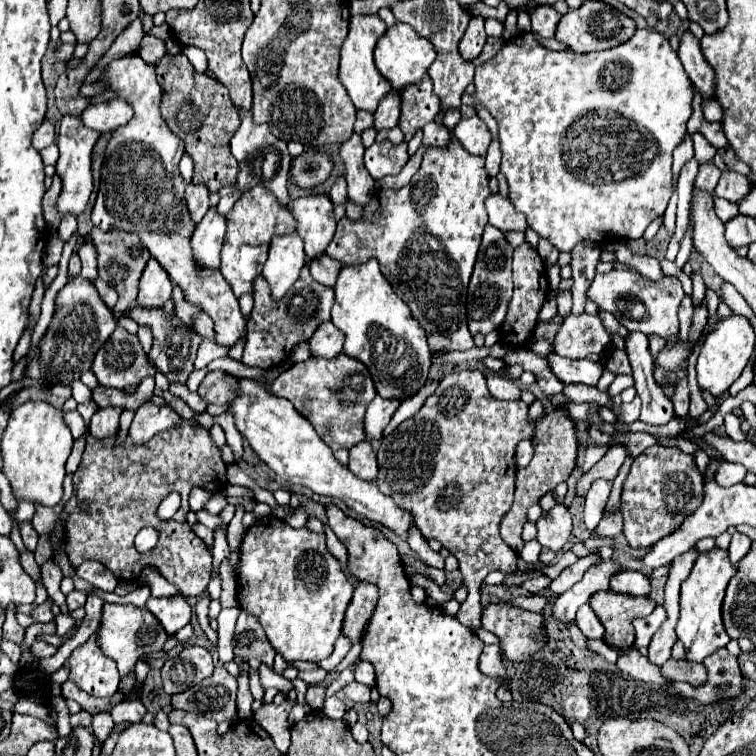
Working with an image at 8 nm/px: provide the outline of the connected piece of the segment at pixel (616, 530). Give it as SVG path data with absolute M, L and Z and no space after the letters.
M613 510L601 518L597 528L591 532L591 536L619 536L623 530L623 516L619 510Z

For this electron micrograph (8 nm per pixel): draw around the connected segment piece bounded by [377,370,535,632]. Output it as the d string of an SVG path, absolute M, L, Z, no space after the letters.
M461 370L447 374L439 388L425 400L423 408L403 422L391 436L383 436L377 460L379 476L377 486L383 494L395 498L395 502L409 510L415 518L419 532L431 540L437 538L457 560L459 570L465 576L469 590L467 600L457 612L457 620L477 632L481 628L481 602L479 586L485 576L493 570L513 574L517 570L517 554L501 540L499 522L513 504L515 488L515 446L521 440L531 440L535 436L535 420L529 420L529 406L525 402L499 402L491 398L485 376L479 370Z

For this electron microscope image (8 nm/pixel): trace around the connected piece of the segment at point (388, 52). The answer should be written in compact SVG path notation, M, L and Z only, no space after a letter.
M399 22L389 26L375 46L375 66L395 88L419 82L435 58L437 58L437 52L433 44L427 38L419 36L411 26L399 24Z

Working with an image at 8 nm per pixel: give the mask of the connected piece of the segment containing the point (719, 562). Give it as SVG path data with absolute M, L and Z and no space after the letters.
M713 548L709 552L701 552L689 578L681 586L681 618L677 624L677 636L685 644L687 660L703 662L709 654L723 648L731 638L723 630L721 620L721 602L725 596L727 582L733 578L737 568L729 562L729 552L721 548Z

